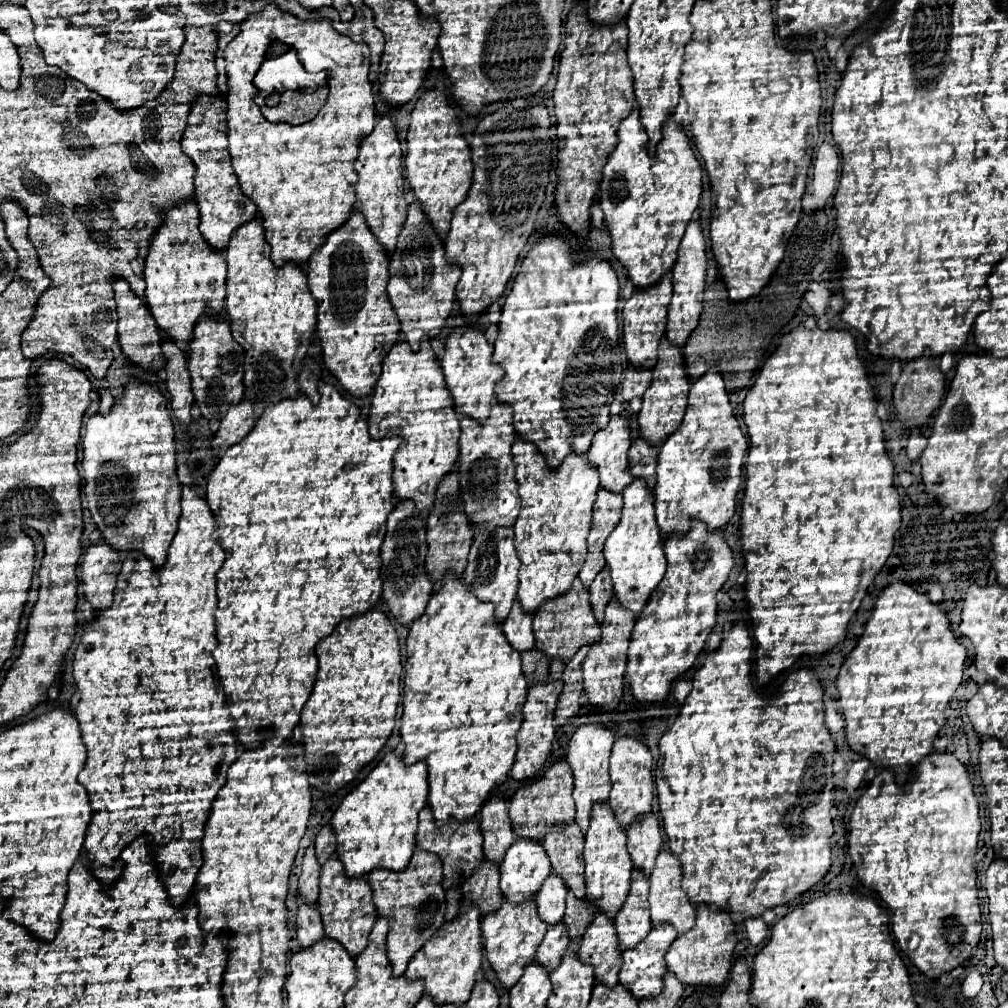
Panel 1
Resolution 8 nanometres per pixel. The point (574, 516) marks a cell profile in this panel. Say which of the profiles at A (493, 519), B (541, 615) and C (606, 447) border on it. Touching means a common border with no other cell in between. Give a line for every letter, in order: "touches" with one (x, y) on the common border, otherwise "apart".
A: touches (515, 480)
B: touches (556, 596)
C: touches (595, 468)

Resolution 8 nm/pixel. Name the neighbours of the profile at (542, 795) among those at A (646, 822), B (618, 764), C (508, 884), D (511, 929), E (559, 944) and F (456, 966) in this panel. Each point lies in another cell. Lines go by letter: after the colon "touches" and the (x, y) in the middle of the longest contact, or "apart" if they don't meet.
A: apart
B: apart
C: touches (529, 838)
D: apart
E: apart
F: apart

